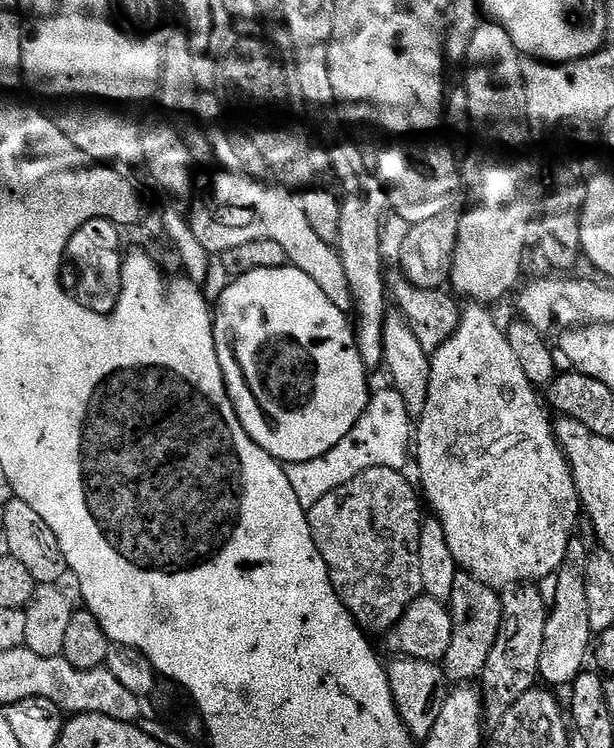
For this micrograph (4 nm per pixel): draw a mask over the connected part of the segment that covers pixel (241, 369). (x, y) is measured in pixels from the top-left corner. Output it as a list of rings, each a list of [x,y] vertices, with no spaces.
[[[285,266],[274,270],[250,270],[250,274],[242,274],[235,277],[224,288],[224,293],[220,296],[220,301],[214,304],[214,315],[212,317],[212,329],[214,330],[214,346],[218,350],[218,362],[222,366],[222,374],[226,382],[226,390],[229,394],[236,392],[249,392],[252,400],[269,416],[272,420],[244,420],[246,434],[262,450],[266,450],[273,458],[283,462],[285,465],[297,464],[298,462],[310,462],[310,458],[318,458],[326,454],[326,450],[334,450],[350,430],[354,430],[354,422],[362,418],[370,399],[370,387],[368,388],[369,369],[364,367],[362,358],[358,354],[356,345],[356,333],[349,317],[326,294],[322,294],[321,288],[312,281],[307,274],[302,274],[302,270]]]

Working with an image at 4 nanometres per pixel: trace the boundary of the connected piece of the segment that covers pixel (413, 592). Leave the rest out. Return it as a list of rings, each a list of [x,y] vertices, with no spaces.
[[[389,468],[366,470],[358,474],[358,478],[346,482],[346,486],[330,490],[322,502],[307,509],[310,534],[314,538],[314,546],[318,546],[318,554],[322,554],[322,562],[326,562],[330,582],[340,601],[352,611],[352,617],[369,634],[388,633],[404,617],[404,611],[424,595],[422,566],[418,558],[422,500],[414,484],[412,489],[411,482],[404,475],[401,470]]]

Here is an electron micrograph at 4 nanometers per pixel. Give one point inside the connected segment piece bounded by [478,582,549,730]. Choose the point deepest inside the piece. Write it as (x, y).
(513, 667)

